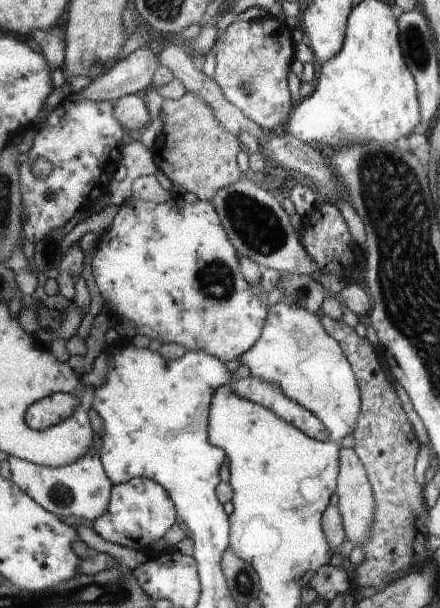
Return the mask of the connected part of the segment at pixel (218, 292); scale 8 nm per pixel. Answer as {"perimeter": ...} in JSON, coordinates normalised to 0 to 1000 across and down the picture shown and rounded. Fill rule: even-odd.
{"perimeter":[[[298,322],[273,340],[266,352],[261,352],[257,367],[241,378],[234,378],[227,387],[218,388],[218,413],[211,418],[207,434],[209,461],[216,461],[216,467],[225,474],[225,484],[239,493],[239,503],[248,500],[243,505],[257,523],[270,526],[284,521],[302,530],[309,549],[330,551],[341,559],[357,558],[366,566],[405,566],[416,569],[423,577],[452,579],[452,576],[461,576],[461,579],[498,589],[509,597],[520,595],[520,592],[534,592],[548,582],[561,579],[593,553],[609,513],[607,484],[584,485],[580,474],[561,467],[561,462],[552,457],[541,418],[530,410],[530,405],[525,405],[525,398],[520,398],[502,365],[498,365],[498,355],[493,355],[482,332],[450,329],[448,332],[432,334],[420,331],[411,322],[398,322],[389,329],[380,329],[380,332],[352,334],[323,331]]]}

